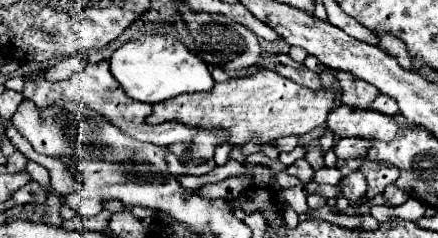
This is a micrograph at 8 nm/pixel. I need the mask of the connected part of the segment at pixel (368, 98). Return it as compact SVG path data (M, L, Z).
M333 72L331 74L337 78L337 82L341 84L343 90L343 102L349 106L359 106L359 108L369 108L375 100L375 96L379 94L375 90L375 86L369 86L367 82L363 82L361 78L349 74L349 72Z

